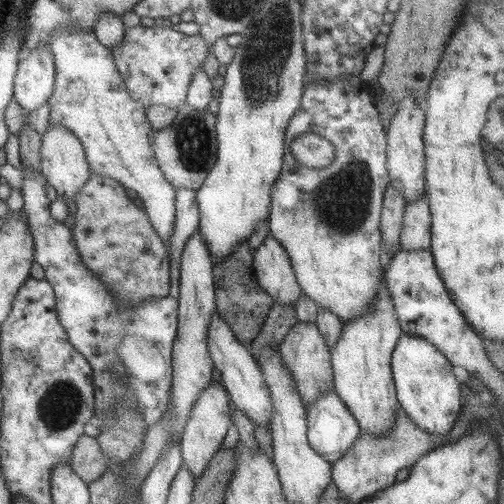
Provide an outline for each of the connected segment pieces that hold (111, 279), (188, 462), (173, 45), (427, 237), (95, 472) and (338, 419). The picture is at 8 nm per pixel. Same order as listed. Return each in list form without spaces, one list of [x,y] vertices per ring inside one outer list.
[[[92,174],[89,182],[83,186],[83,190],[77,195],[75,199],[77,213],[75,215],[76,225],[73,229],[75,232],[75,240],[78,246],[78,252],[81,252],[83,261],[105,282],[105,285],[109,288],[111,293],[115,294],[115,297],[121,302],[123,307],[135,307],[138,303],[141,303],[142,299],[149,299],[150,297],[162,298],[171,294],[171,276],[170,276],[170,263],[169,254],[166,250],[166,245],[162,242],[162,237],[154,230],[149,216],[145,210],[141,210],[134,204],[134,201],[126,195],[126,188],[122,186],[117,180],[108,178],[107,176],[98,176]]]
[[[213,379],[201,392],[199,399],[191,410],[190,418],[181,436],[182,465],[188,468],[188,472],[196,482],[202,477],[202,473],[206,471],[210,460],[213,459],[214,454],[222,446],[226,432],[233,424],[230,419],[229,401],[231,401],[231,398],[229,392],[225,389],[225,385],[222,387]]]
[[[142,24],[126,30],[124,41],[113,49],[113,57],[118,72],[125,77],[126,88],[146,110],[157,105],[177,110],[185,104],[190,83],[197,70],[203,68],[208,55],[208,45],[199,35],[187,36],[172,27],[155,25],[146,28]]]
[[[428,197],[408,202],[401,230],[400,249],[420,251],[431,249],[431,212]]]
[[[82,435],[77,447],[74,448],[71,464],[82,481],[92,483],[107,471],[110,460],[102,452],[96,437]]]
[[[335,387],[327,390],[323,396],[311,403],[307,409],[307,437],[308,443],[316,453],[320,454],[328,463],[334,464],[342,459],[352,448],[361,435],[360,427],[349,408],[336,394]]]

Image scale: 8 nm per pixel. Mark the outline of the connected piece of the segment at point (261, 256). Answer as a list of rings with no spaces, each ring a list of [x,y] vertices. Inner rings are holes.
[[[267,236],[253,256],[260,286],[282,306],[294,306],[303,297],[286,249],[273,236]]]

